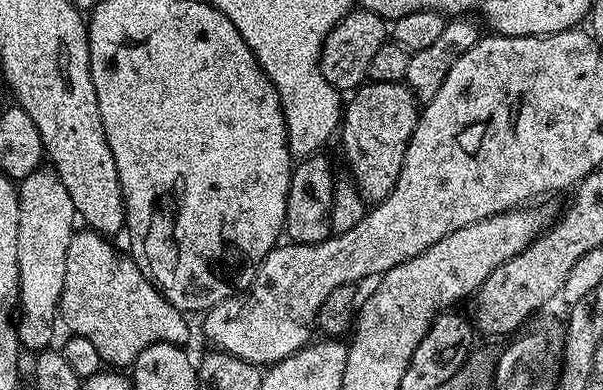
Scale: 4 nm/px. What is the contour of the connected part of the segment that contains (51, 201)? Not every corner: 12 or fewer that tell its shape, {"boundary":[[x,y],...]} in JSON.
{"boundary":[[56,170],[17,186],[22,347],[53,338],[79,219]]}

